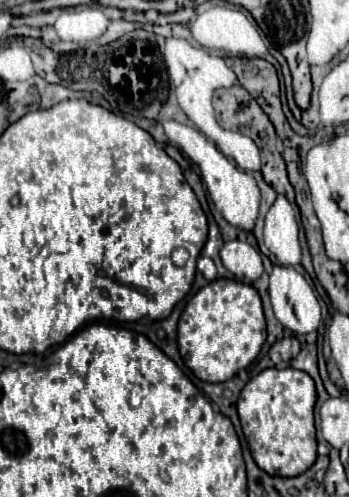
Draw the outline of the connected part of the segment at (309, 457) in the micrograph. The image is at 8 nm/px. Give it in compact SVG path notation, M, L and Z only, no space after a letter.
M265 369L241 391L237 411L243 435L251 447L255 463L275 477L297 477L317 459L317 439L313 425L315 407L313 379L297 369Z

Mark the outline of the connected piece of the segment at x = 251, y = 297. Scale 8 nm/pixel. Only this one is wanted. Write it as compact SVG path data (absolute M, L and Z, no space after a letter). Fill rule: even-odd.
M215 279L195 293L179 317L177 345L183 363L201 381L219 383L245 369L261 351L265 341L265 315L259 293L233 279Z

